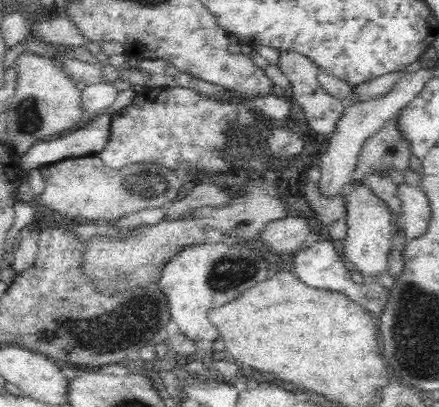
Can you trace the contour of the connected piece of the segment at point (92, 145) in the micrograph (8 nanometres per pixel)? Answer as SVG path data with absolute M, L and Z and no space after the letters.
M100 114L96 119L50 142L37 141L20 159L20 168L26 171L67 159L94 155L104 150L110 141L111 118L114 114Z

